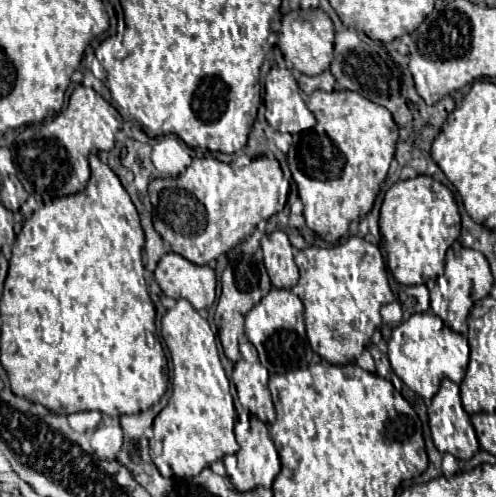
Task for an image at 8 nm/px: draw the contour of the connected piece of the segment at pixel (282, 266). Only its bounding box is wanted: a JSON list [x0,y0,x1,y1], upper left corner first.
[262,230,298,288]

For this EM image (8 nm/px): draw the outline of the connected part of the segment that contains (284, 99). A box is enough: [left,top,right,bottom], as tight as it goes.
[264,66,316,134]

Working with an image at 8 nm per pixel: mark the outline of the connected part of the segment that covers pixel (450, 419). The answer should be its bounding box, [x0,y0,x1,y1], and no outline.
[428,380,480,460]

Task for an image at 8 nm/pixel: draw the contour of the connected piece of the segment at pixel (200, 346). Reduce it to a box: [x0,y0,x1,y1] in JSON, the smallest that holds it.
[150,298,238,478]

